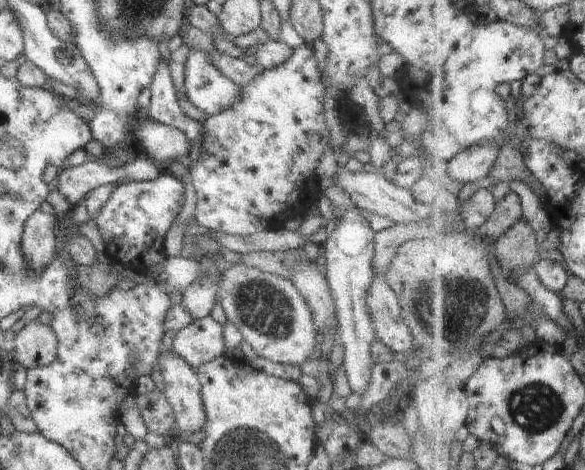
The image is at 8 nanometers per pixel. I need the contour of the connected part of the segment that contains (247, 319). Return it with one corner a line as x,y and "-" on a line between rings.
241,263
224,271
218,298
227,320
240,330
243,340
258,356
270,362
305,368
319,341
319,331
311,310
293,282

